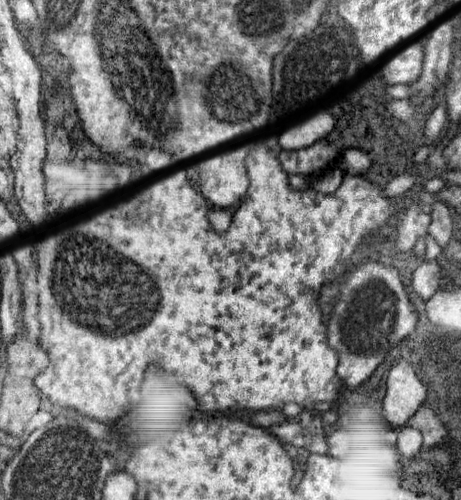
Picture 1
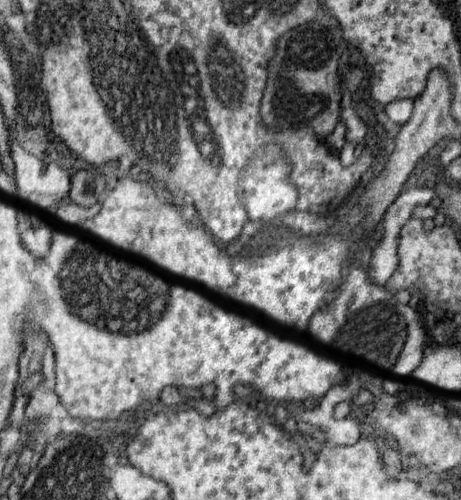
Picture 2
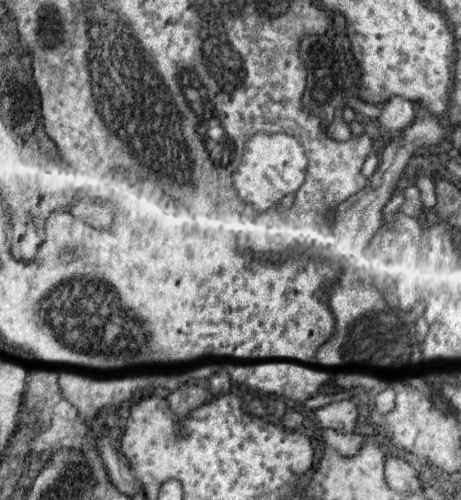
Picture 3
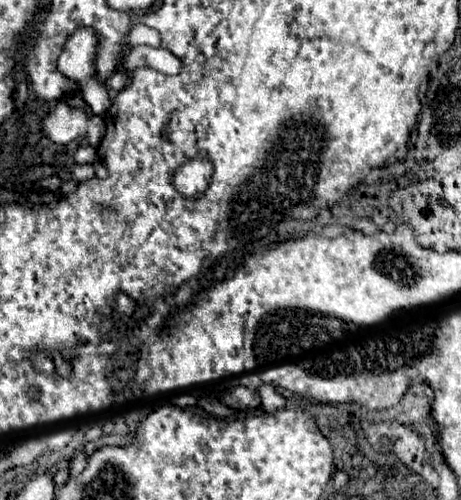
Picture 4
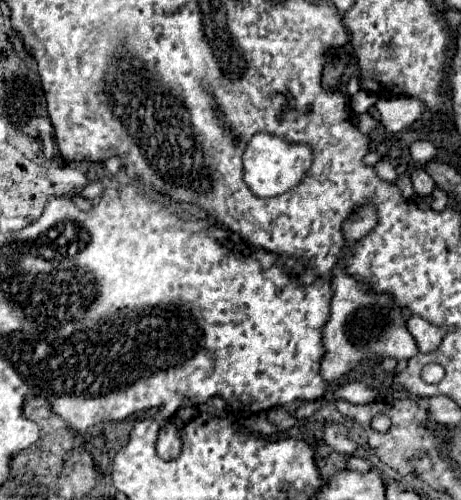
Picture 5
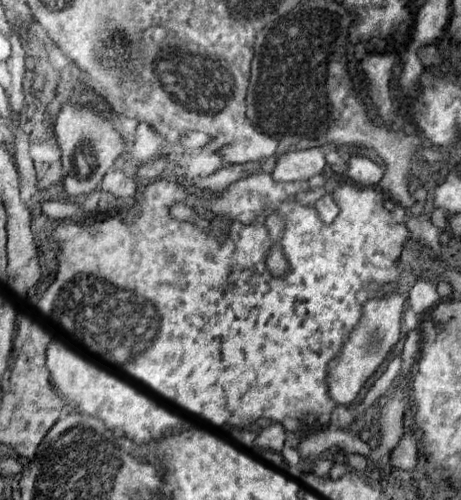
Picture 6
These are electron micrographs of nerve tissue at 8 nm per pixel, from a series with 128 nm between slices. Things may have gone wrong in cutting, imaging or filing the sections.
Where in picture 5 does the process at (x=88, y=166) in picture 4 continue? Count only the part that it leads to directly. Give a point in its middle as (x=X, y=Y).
(x=383, y=168)

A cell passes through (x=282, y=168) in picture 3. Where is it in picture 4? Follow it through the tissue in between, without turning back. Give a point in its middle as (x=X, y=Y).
(x=192, y=178)

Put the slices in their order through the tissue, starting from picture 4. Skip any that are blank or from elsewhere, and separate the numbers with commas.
4, 5, 3, 2, 1, 6

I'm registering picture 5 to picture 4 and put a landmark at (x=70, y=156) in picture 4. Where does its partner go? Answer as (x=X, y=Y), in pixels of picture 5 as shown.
(x=392, y=148)

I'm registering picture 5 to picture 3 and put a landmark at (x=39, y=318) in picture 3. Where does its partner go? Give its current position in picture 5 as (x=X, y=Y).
(x=33, y=304)

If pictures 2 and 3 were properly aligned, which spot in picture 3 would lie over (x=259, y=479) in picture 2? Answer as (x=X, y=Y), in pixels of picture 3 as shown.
(x=260, y=479)

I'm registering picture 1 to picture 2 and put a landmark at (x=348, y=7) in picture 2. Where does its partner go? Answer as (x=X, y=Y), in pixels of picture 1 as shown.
(x=360, y=19)

